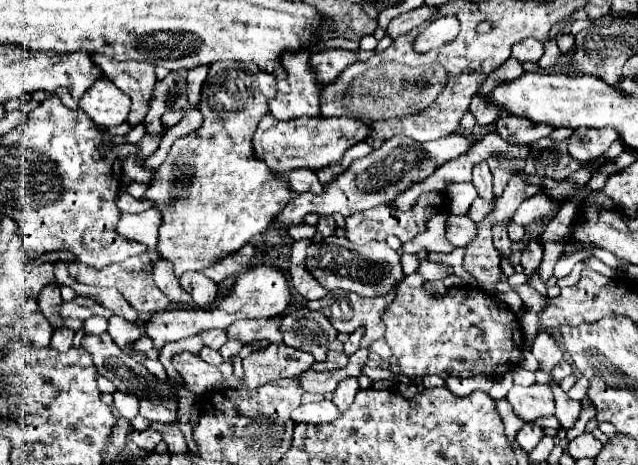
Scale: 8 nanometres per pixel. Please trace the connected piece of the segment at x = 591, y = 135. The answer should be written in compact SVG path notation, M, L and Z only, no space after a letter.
M611 127L605 129L575 129L569 137L569 155L577 159L579 163L591 161L595 157L601 157L611 143L619 139L619 133Z

